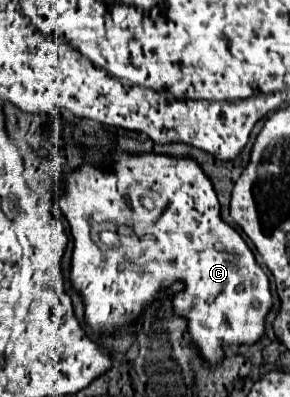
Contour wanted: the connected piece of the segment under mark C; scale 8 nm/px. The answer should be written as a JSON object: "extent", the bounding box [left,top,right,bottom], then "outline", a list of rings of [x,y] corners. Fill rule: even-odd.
{"extent":[57,154,271,364],"outline":[[[117,154],[117,158],[113,158],[117,164],[115,164],[115,172],[103,172],[99,168],[93,168],[93,166],[81,166],[77,172],[69,174],[69,178],[65,180],[65,194],[57,200],[59,208],[63,210],[69,226],[71,226],[71,234],[73,234],[73,240],[75,240],[75,248],[73,248],[73,262],[71,262],[71,282],[75,286],[75,290],[81,294],[83,302],[85,302],[85,320],[87,324],[91,324],[93,330],[99,330],[99,332],[111,332],[119,326],[129,326],[133,324],[141,314],[143,314],[143,306],[147,306],[149,302],[155,300],[155,296],[161,292],[161,288],[167,288],[171,286],[173,282],[181,280],[185,284],[185,290],[179,292],[175,298],[173,298],[173,306],[175,306],[175,312],[181,314],[183,318],[189,320],[189,334],[193,338],[193,344],[199,348],[199,352],[203,354],[203,358],[211,364],[219,362],[223,358],[223,348],[221,344],[253,344],[261,338],[263,330],[265,330],[265,316],[271,308],[271,290],[269,290],[269,278],[267,274],[261,270],[261,266],[255,262],[255,256],[253,252],[249,250],[249,246],[245,244],[245,240],[239,236],[239,232],[225,224],[221,220],[221,214],[219,214],[219,200],[217,200],[217,194],[213,190],[213,184],[211,180],[205,176],[205,172],[199,168],[199,164],[191,158],[171,158],[171,156],[161,156],[161,154]],[[109,224],[113,224],[115,228],[119,226],[125,226],[125,228],[131,228],[135,234],[141,234],[141,236],[149,236],[149,248],[139,254],[139,256],[129,256],[129,260],[121,258],[121,254],[117,252],[107,252],[107,250],[101,250],[93,240],[93,228],[107,228]]]}

